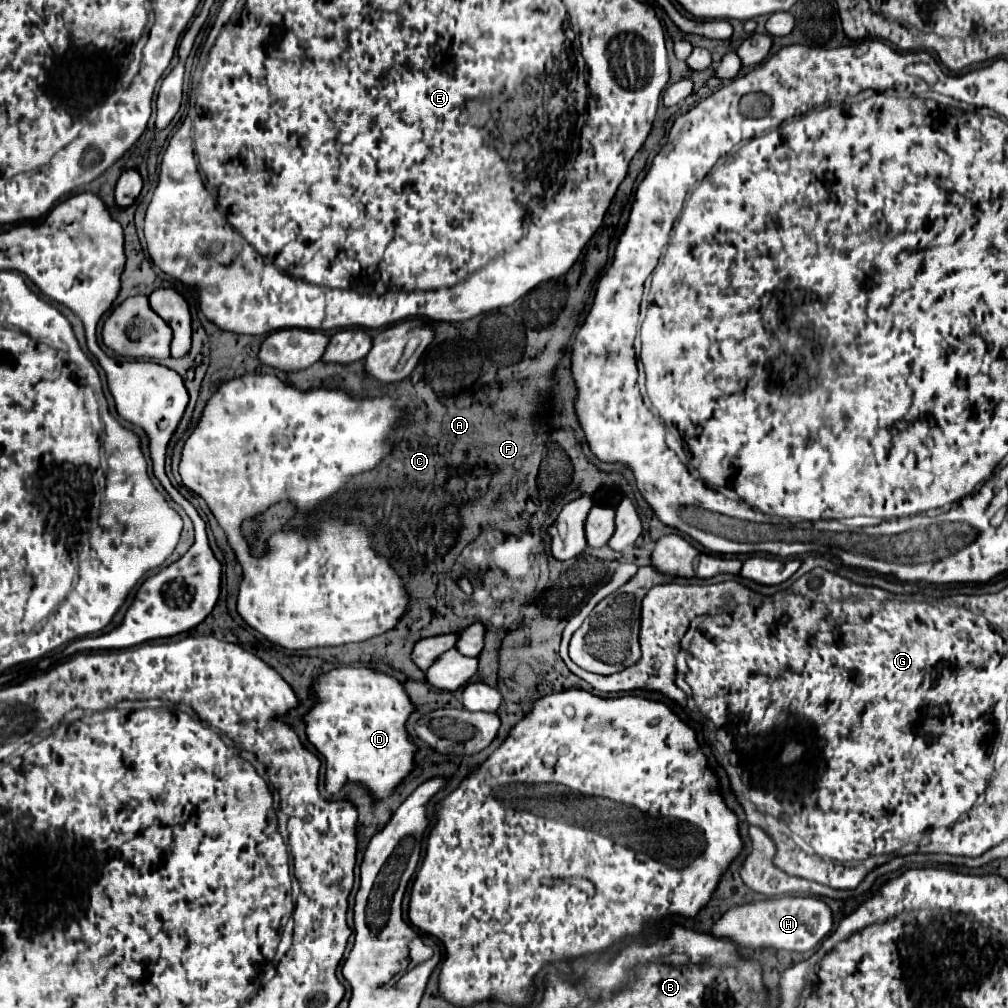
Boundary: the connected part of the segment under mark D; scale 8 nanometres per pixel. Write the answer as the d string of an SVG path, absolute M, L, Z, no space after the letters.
M346 665L320 675L312 689L318 703L306 717L306 735L308 741L326 757L326 789L330 793L338 793L346 781L360 781L372 791L374 797L386 797L408 777L416 753L416 747L408 741L404 729L408 713L414 711L404 687L394 677L378 673L374 668Z

